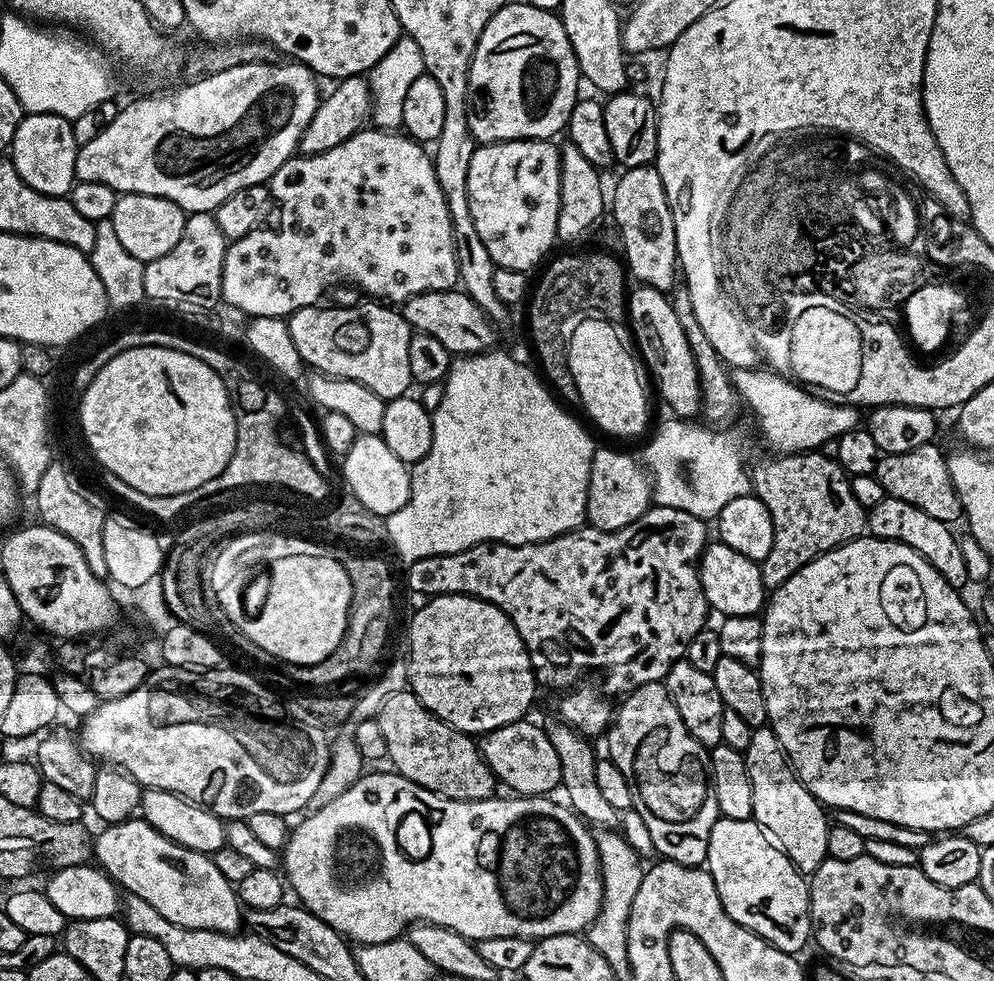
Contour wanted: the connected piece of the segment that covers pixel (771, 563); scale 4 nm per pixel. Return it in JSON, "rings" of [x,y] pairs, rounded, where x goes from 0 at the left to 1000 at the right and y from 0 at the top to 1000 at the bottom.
{"rings":[[[803,461],[797,464],[778,464],[778,469],[769,469],[760,478],[756,478],[757,502],[775,520],[775,532],[779,532],[779,557],[775,557],[775,565],[764,572],[765,584],[770,600],[780,601],[794,591],[800,583],[811,578],[816,571],[822,571],[840,559],[863,550],[871,542],[871,520],[859,508],[857,490],[845,472],[829,461]]]}

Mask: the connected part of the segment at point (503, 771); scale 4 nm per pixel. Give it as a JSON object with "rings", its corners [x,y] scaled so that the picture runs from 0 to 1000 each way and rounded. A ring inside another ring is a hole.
{"rings":[[[528,732],[521,736],[513,736],[496,746],[486,747],[482,751],[483,768],[491,779],[496,791],[504,800],[507,799],[516,808],[525,811],[550,811],[564,802],[563,778],[557,760],[553,760],[553,752],[546,741],[534,738]]]}

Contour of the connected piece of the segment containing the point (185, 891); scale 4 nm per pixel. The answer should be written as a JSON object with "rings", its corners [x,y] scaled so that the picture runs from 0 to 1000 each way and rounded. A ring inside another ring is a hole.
{"rings":[[[143,834],[102,843],[95,852],[95,877],[126,910],[151,919],[172,942],[195,948],[237,952],[243,946],[243,923],[234,898],[219,887],[212,872],[179,862]]]}

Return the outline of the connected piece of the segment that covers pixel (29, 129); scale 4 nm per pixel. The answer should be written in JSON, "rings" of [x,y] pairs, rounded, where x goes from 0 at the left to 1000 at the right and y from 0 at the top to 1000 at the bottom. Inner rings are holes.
{"rings":[[[34,114],[25,117],[18,133],[14,133],[10,162],[14,173],[34,194],[47,200],[67,201],[71,197],[76,182],[76,156],[78,148],[74,145],[72,123],[58,116]]]}

